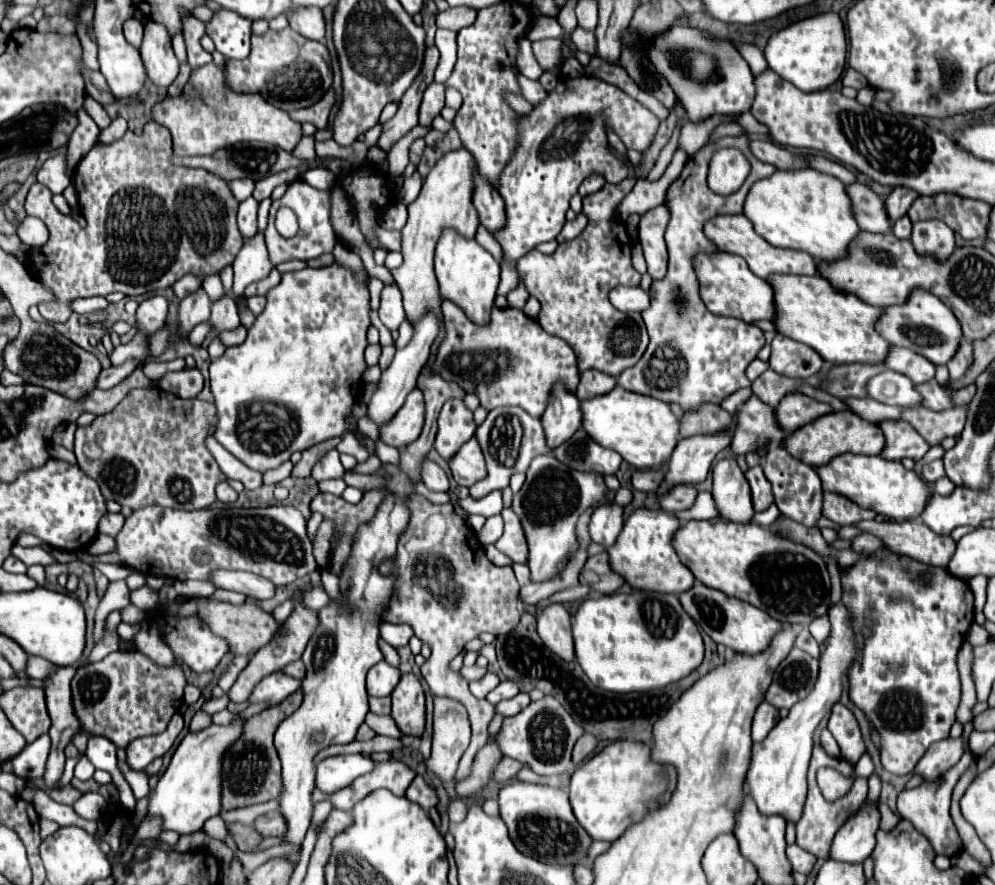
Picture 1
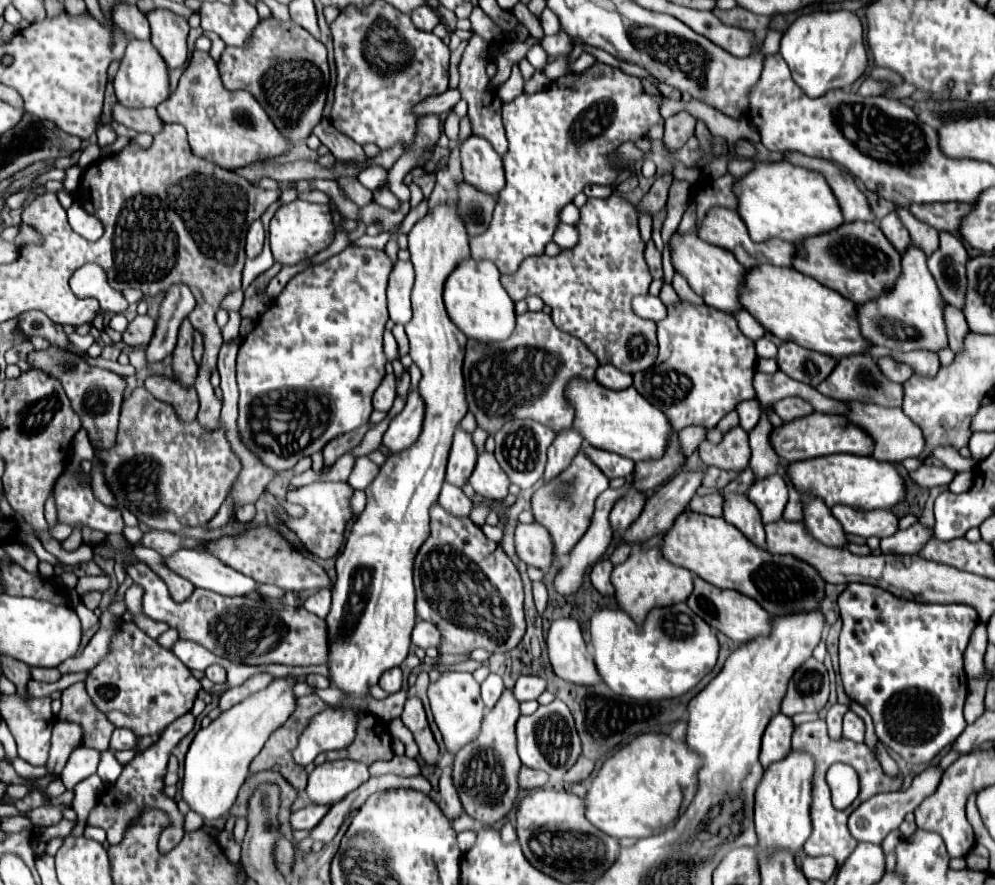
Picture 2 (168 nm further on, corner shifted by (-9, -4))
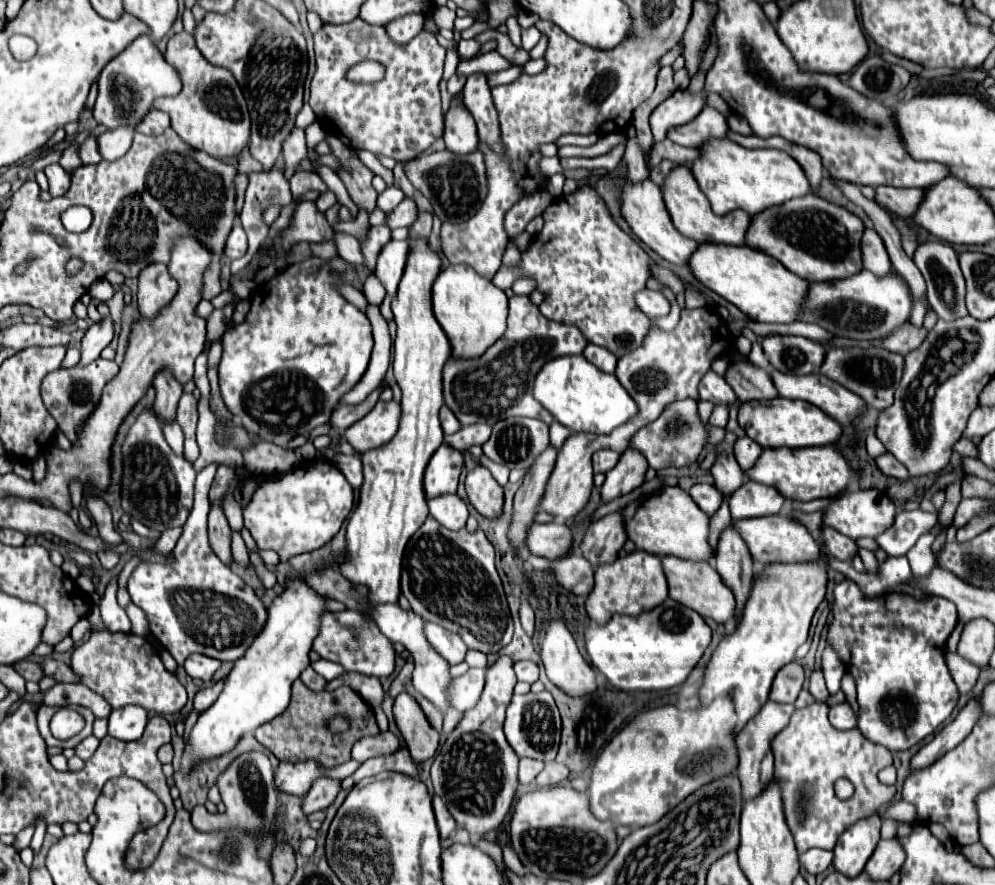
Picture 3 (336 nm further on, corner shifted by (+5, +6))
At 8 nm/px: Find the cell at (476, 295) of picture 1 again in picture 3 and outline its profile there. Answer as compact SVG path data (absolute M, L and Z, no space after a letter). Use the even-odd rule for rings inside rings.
M469 265L445 267L433 283L433 311L447 333L455 357L477 357L505 333L507 295Z

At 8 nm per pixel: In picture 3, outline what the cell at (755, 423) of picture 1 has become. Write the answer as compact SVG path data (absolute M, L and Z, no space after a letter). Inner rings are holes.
M717 373L705 375L705 381L701 381L699 397L701 401L711 401L713 405L725 405L725 407L733 407L739 401L731 385Z

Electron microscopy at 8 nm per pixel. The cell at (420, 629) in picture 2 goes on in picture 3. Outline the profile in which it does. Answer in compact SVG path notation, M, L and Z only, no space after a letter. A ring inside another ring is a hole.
M425 621L425 627L423 629L425 629L425 637L431 643L431 647L441 657L445 657L451 665L457 665L457 663L461 663L465 659L467 645L461 641L461 637L457 637L455 633L449 633L441 625L429 623L429 621Z

